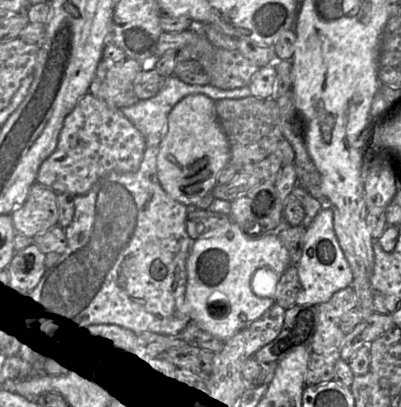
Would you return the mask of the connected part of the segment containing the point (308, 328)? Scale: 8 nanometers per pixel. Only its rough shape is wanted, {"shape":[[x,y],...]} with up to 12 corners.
{"shape":[[293,305],[277,337],[253,359],[261,379],[295,350],[309,348],[315,307]]}

